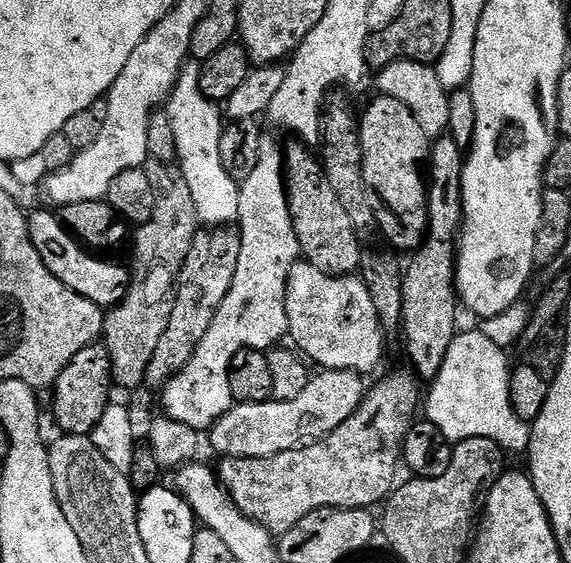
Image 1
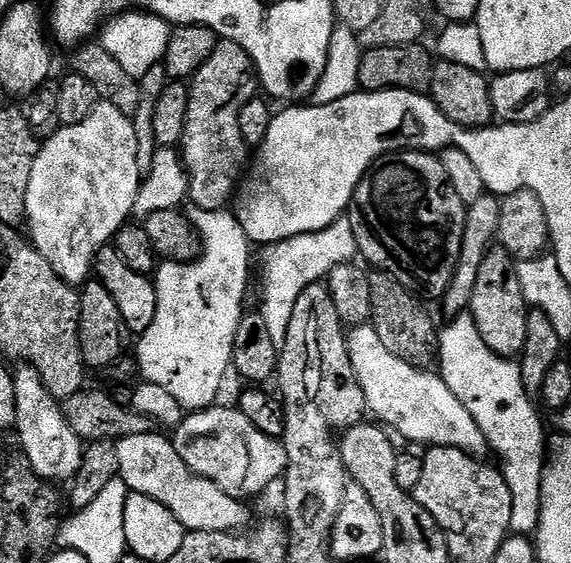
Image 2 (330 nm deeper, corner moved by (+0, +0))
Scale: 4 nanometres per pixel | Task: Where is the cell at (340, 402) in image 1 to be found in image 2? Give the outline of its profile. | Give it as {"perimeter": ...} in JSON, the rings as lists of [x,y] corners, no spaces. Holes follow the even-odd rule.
{"perimeter":[[[213,406],[200,412],[187,413],[183,422],[174,429],[171,442],[178,450],[182,462],[186,462],[186,466],[190,466],[194,474],[214,482],[214,486],[226,490],[226,494],[236,500],[247,501],[248,496],[256,496],[259,492],[266,491],[275,480],[277,483],[283,477],[288,467],[288,455],[277,437],[262,434],[262,430],[258,430],[258,426],[254,426],[254,422],[250,422],[250,418],[246,418],[246,414],[242,414],[239,407],[220,407]]]}

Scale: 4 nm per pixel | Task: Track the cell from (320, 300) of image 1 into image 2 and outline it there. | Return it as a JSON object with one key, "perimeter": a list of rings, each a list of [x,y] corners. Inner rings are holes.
{"perimeter":[[[371,323],[353,327],[347,333],[348,349],[350,350],[350,362],[354,362],[354,374],[358,374],[358,382],[362,386],[362,394],[366,394],[368,412],[371,413],[381,425],[387,426],[393,433],[401,432],[408,440],[423,446],[435,446],[438,448],[457,448],[463,452],[469,452],[471,456],[483,457],[489,451],[488,442],[482,430],[478,428],[478,422],[454,398],[450,386],[435,371],[415,368],[410,362],[402,362],[402,358],[394,358],[386,346],[382,346],[382,338],[378,338],[375,328]]]}

